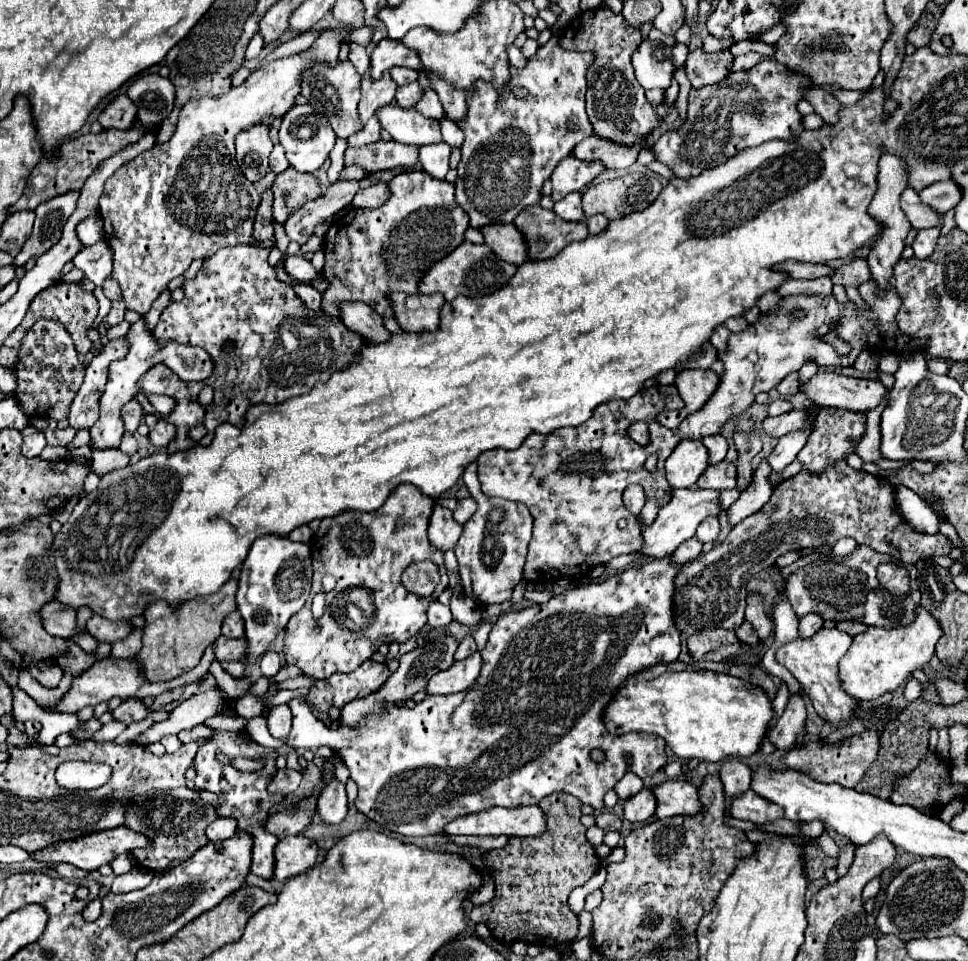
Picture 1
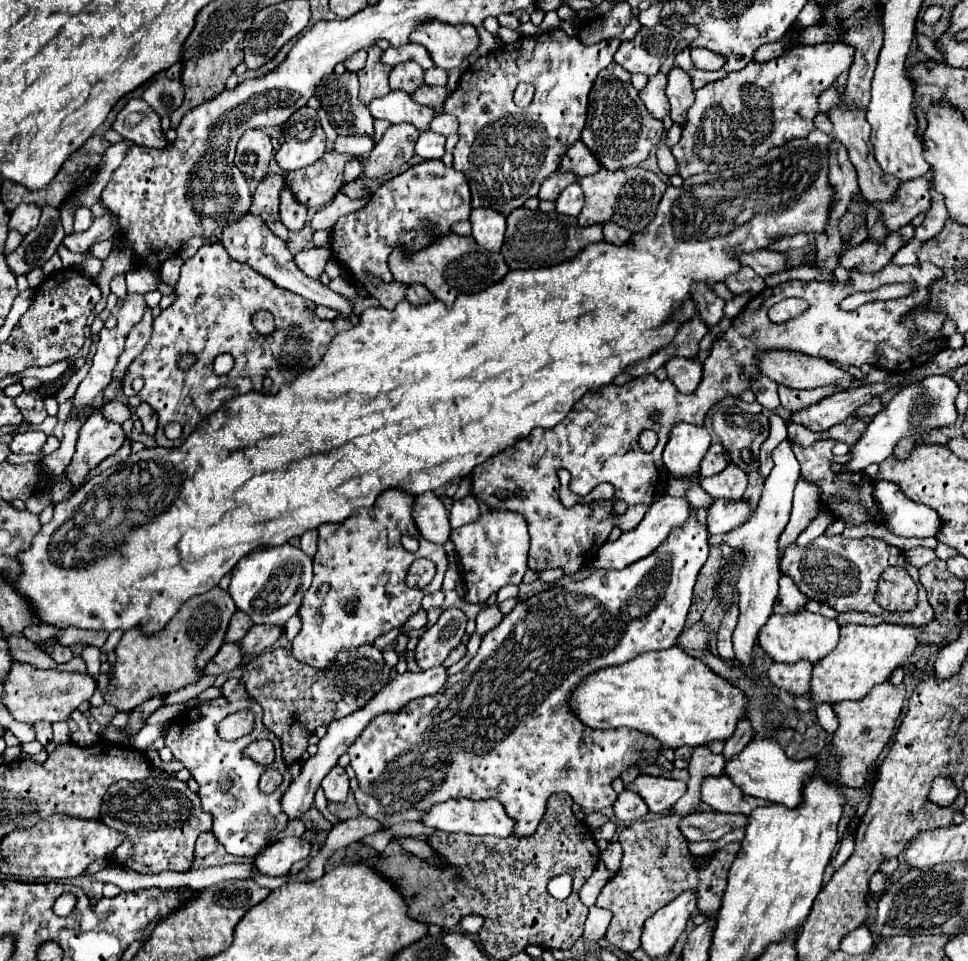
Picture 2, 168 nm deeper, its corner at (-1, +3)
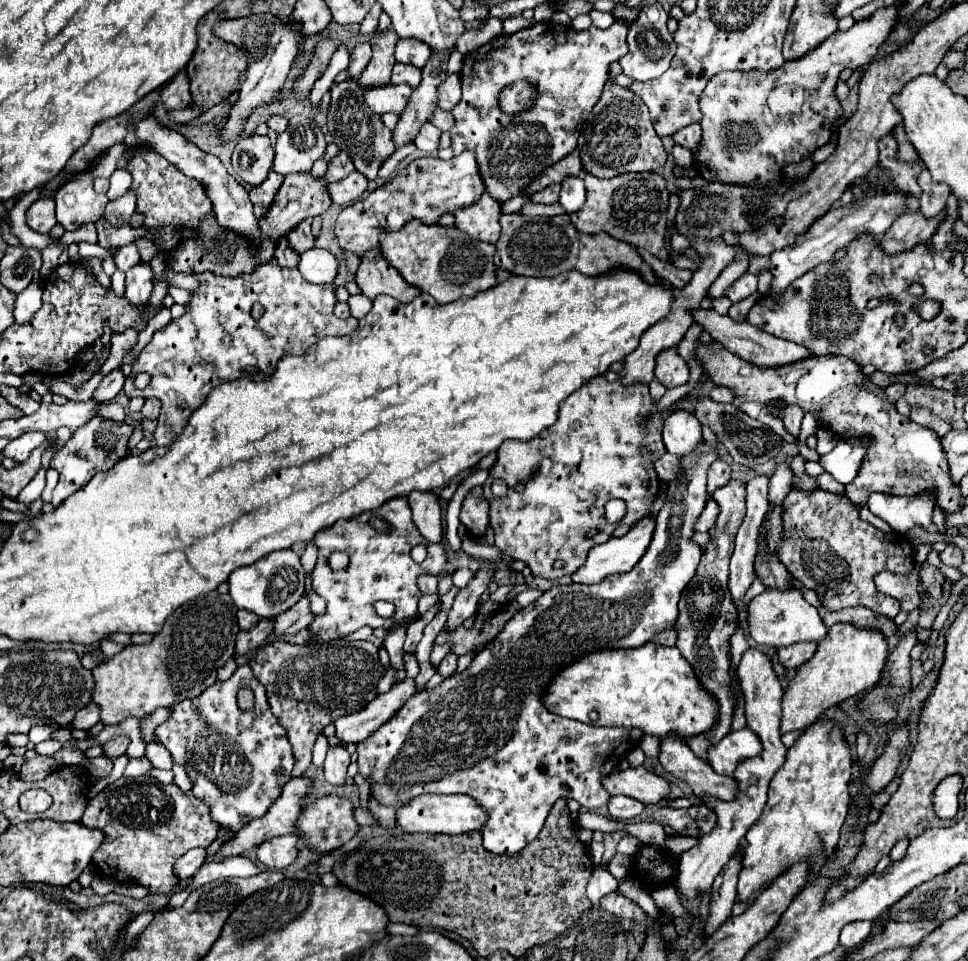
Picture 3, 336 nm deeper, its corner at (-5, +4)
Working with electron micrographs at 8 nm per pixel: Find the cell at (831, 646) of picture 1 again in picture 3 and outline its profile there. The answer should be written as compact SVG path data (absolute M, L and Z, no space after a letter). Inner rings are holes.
M793 587L765 589L761 595L753 597L747 605L747 623L749 635L757 643L775 649L793 645L795 641L821 641L821 637L827 633L827 627L823 625L817 609L803 599L803 593L799 589Z

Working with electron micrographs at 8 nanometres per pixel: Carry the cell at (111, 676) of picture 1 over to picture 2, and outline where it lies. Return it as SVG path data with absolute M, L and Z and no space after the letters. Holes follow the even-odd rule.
M13 662L11 672L5 680L3 704L13 714L13 718L19 722L31 724L37 720L45 720L45 722L53 724L59 720L67 720L69 714L79 708L79 704L87 702L93 696L95 688L97 688L97 684L95 684L95 678L91 674L39 670L39 668L33 668L31 664Z

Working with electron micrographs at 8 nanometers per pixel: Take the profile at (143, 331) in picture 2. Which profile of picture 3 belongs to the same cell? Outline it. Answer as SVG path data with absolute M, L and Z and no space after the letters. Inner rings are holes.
M117 369L117 371L111 371L109 375L105 375L103 377L103 381L99 383L99 387L95 389L95 393L93 393L93 401L101 401L101 403L107 403L107 401L111 401L111 399L115 399L117 397L117 393L123 389L123 373L121 373L121 369Z

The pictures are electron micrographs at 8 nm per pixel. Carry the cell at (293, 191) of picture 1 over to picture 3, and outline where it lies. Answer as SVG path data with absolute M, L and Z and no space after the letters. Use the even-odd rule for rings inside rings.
M311 219L303 221L303 225L299 225L299 229L293 229L287 239L289 239L291 249L293 249L297 255L301 255L303 251L315 247L315 237L313 237L313 233L311 233Z

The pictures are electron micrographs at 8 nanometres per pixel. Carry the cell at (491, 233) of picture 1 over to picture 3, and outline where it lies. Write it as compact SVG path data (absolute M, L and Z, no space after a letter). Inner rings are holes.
M483 193L475 205L457 209L453 217L455 217L455 227L467 233L471 239L495 243L501 235L499 229L501 203L495 201L489 193Z

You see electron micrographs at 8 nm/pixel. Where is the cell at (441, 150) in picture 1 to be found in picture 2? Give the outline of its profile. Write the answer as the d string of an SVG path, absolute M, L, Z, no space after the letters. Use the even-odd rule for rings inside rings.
M435 132L421 134L417 144L415 144L415 154L419 154L423 160L443 158L443 154L445 154L445 136L435 134Z

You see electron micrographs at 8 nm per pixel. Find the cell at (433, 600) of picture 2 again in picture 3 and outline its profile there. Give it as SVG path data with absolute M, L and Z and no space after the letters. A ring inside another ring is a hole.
M419 575L417 579L417 587L421 589L421 593L435 593L437 591L437 583L439 579L435 575Z

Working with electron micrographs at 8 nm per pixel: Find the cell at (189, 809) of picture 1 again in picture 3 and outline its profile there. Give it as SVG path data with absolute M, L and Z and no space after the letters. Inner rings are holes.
M121 777L113 783L109 783L101 793L97 793L91 801L87 801L85 813L79 819L85 827L97 827L105 833L105 841L101 847L93 853L93 865L97 871L105 877L111 877L119 883L139 883L147 887L153 895L165 893L171 895L173 887L179 883L179 879L173 875L173 863L183 853L187 853L193 847L209 847L219 833L219 823L211 819L211 811L205 805L205 801L199 801L191 793L181 791L177 785L163 785L153 777L135 777L127 779Z

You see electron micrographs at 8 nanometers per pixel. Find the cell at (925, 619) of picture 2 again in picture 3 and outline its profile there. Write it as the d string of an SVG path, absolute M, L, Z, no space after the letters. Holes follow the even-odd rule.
M793 489L783 501L783 537L779 557L787 571L813 589L823 607L839 611L845 607L867 607L885 617L899 613L899 601L875 589L873 575L889 569L893 573L909 573L913 567L913 547L901 533L885 533L859 517L859 507L845 495L829 491Z

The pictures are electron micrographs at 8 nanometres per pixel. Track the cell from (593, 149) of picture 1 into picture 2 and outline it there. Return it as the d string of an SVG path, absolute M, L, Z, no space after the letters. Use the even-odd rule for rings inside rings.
M577 140L577 142L567 150L567 154L563 156L561 170L575 172L579 178L583 178L583 176L591 176L591 174L601 172L603 166L601 166L601 162L591 154L591 150L587 150L587 146L583 146L581 140Z

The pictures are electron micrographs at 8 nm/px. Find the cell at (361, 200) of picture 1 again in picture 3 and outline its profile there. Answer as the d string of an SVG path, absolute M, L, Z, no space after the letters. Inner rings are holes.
M353 171L351 175L347 175L345 179L341 179L337 183L327 185L331 201L337 203L337 205L347 205L351 201L361 199L365 189L367 189L367 179L357 171Z

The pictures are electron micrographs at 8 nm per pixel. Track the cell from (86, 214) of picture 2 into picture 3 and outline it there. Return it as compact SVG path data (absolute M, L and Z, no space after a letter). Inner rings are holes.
M81 173L69 179L57 193L57 221L65 227L65 231L75 231L85 223L95 223L103 217L107 195L99 195L93 191L93 175Z

